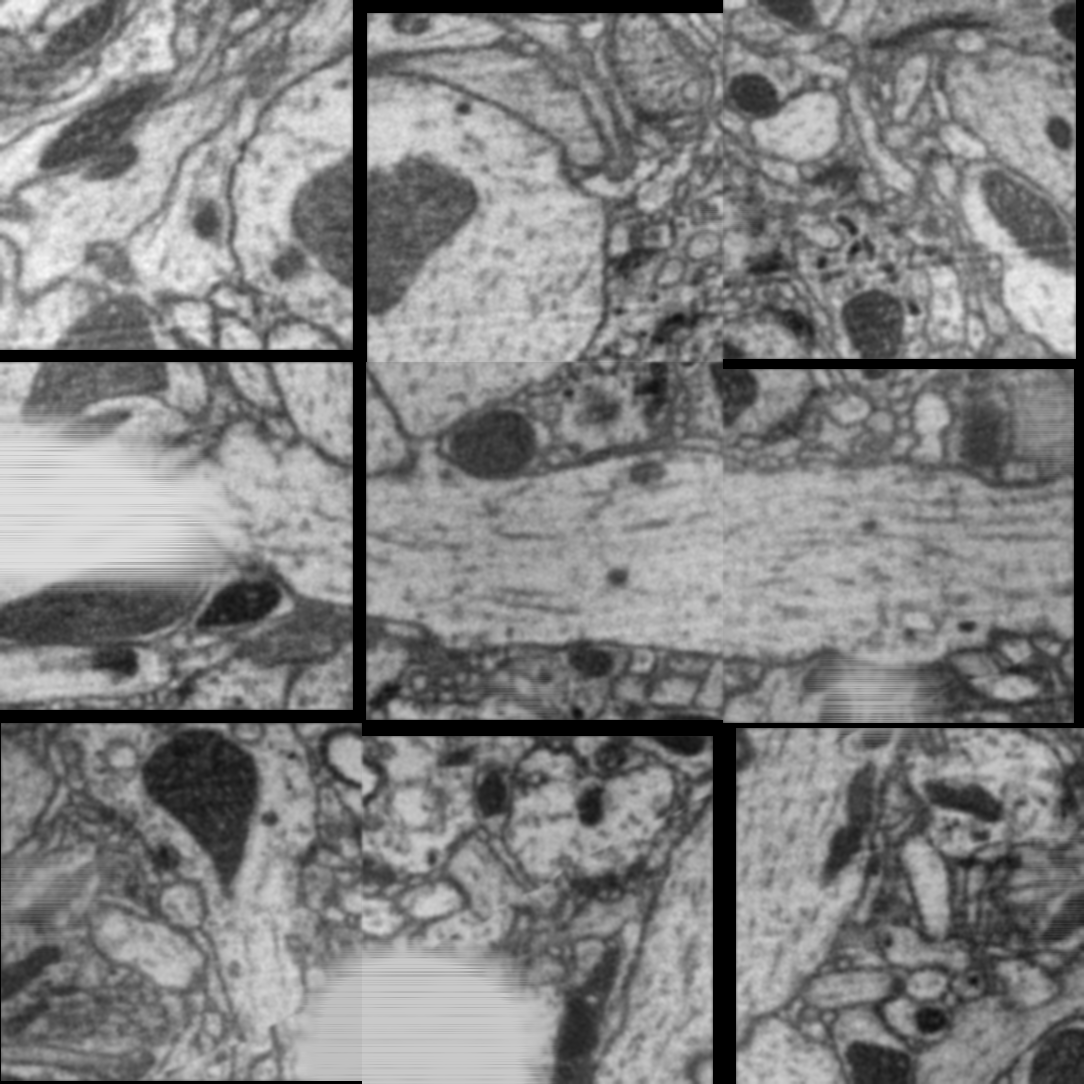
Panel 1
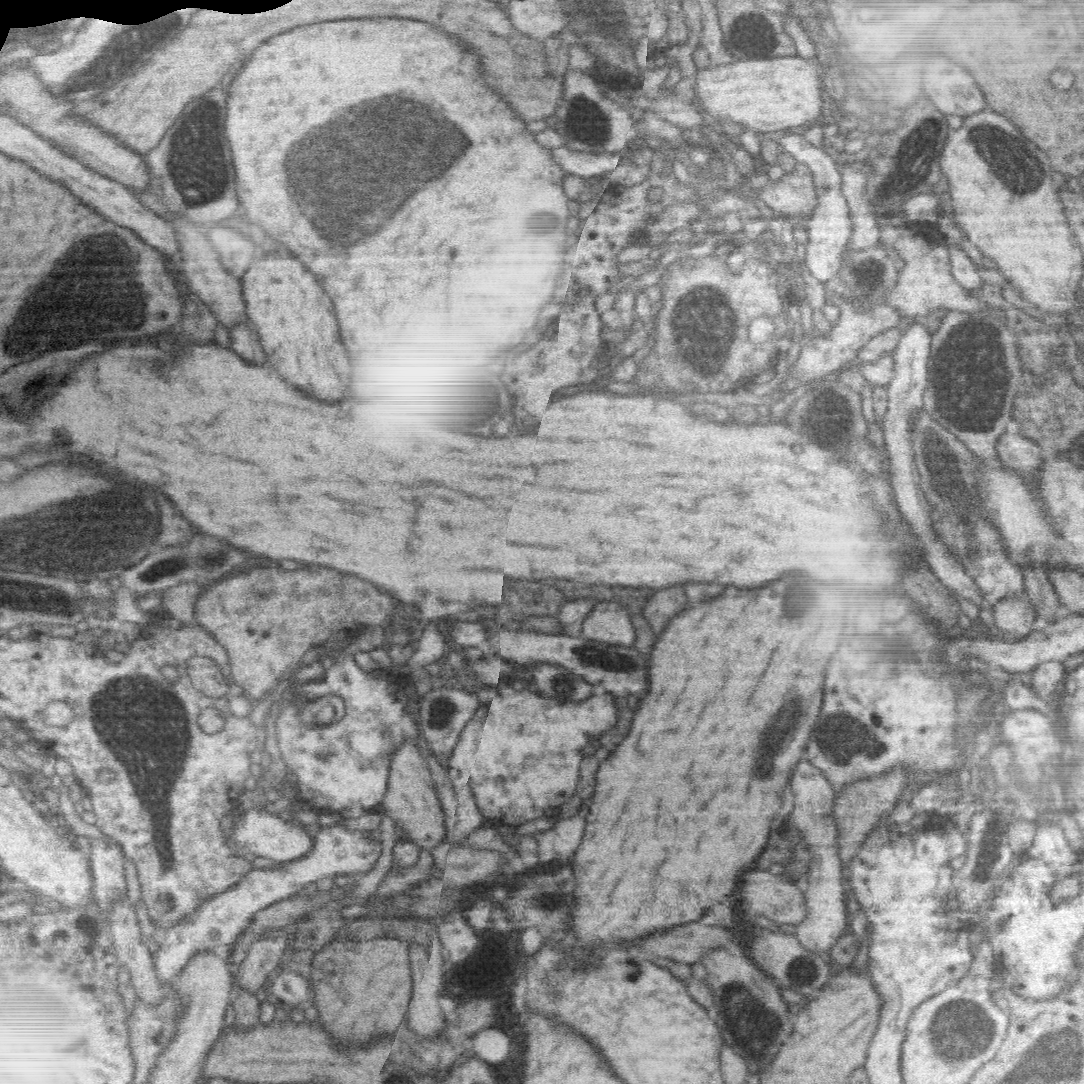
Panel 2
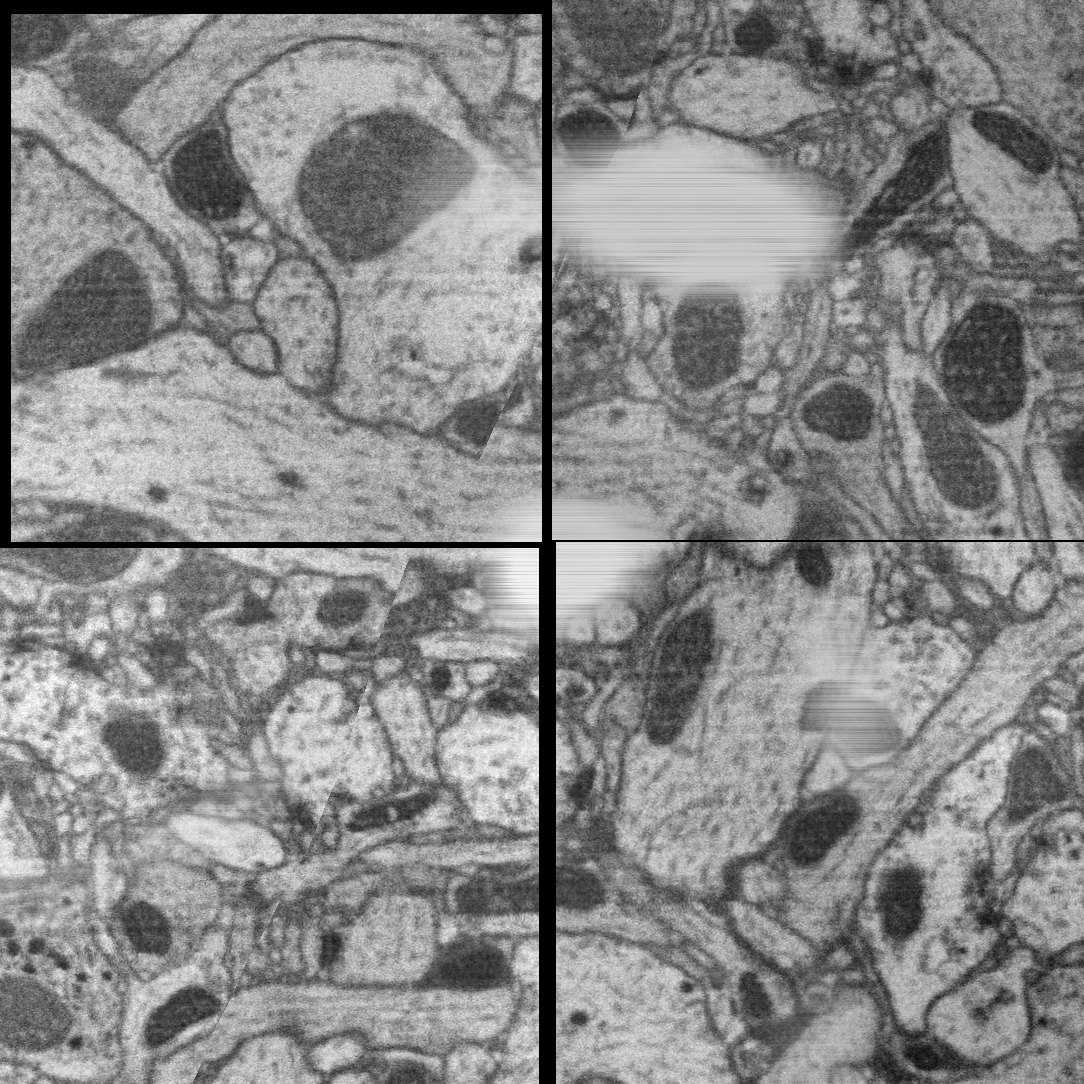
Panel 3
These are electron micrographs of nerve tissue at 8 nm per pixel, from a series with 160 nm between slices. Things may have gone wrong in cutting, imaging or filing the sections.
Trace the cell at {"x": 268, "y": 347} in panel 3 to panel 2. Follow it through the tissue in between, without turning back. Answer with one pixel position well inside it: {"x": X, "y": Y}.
{"x": 246, "y": 344}

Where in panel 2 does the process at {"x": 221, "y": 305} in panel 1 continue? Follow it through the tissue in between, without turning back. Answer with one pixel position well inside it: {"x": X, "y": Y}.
{"x": 237, "y": 252}

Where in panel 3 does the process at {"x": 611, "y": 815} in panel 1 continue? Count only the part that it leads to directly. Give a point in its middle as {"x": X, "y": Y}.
{"x": 496, "y": 753}

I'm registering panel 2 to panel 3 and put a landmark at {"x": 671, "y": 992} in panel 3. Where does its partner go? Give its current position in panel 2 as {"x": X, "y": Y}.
{"x": 653, "y": 996}

